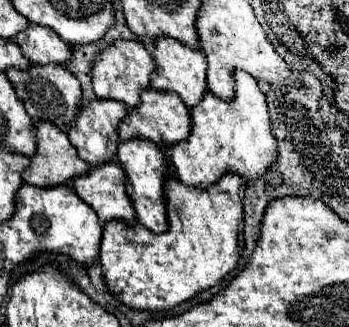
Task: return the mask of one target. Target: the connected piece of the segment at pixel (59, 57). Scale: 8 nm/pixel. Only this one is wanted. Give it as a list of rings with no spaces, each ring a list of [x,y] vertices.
[[[30,25],[28,31],[16,37],[16,43],[22,47],[22,53],[30,59],[32,65],[70,65],[72,49],[68,43],[58,39],[48,27]]]

